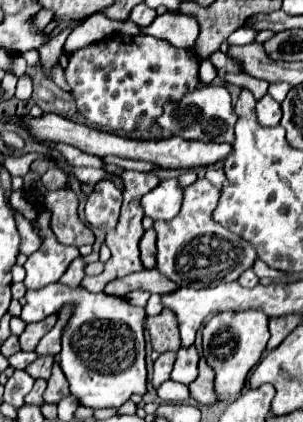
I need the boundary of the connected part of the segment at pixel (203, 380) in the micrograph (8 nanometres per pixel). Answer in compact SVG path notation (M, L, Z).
M205 358L199 360L199 376L195 382L191 382L189 390L191 390L191 398L195 398L199 404L203 406L213 406L217 402L215 396L215 388L213 388L213 380L215 380L215 372L213 368L205 362Z

